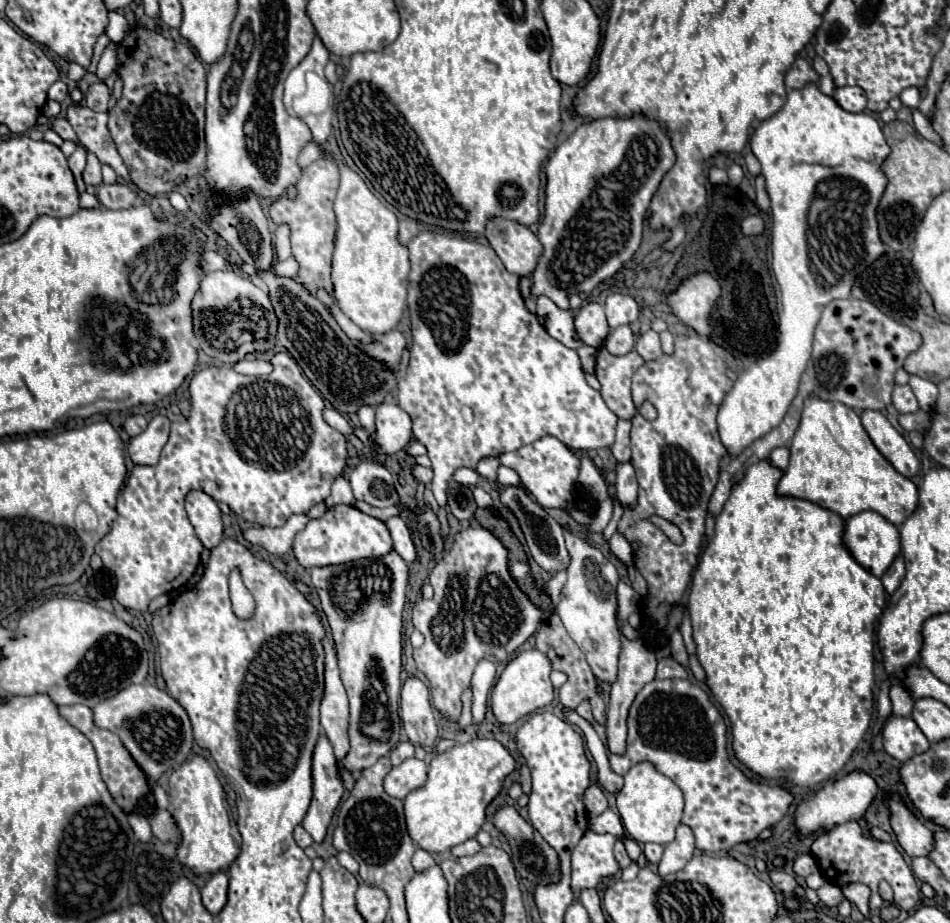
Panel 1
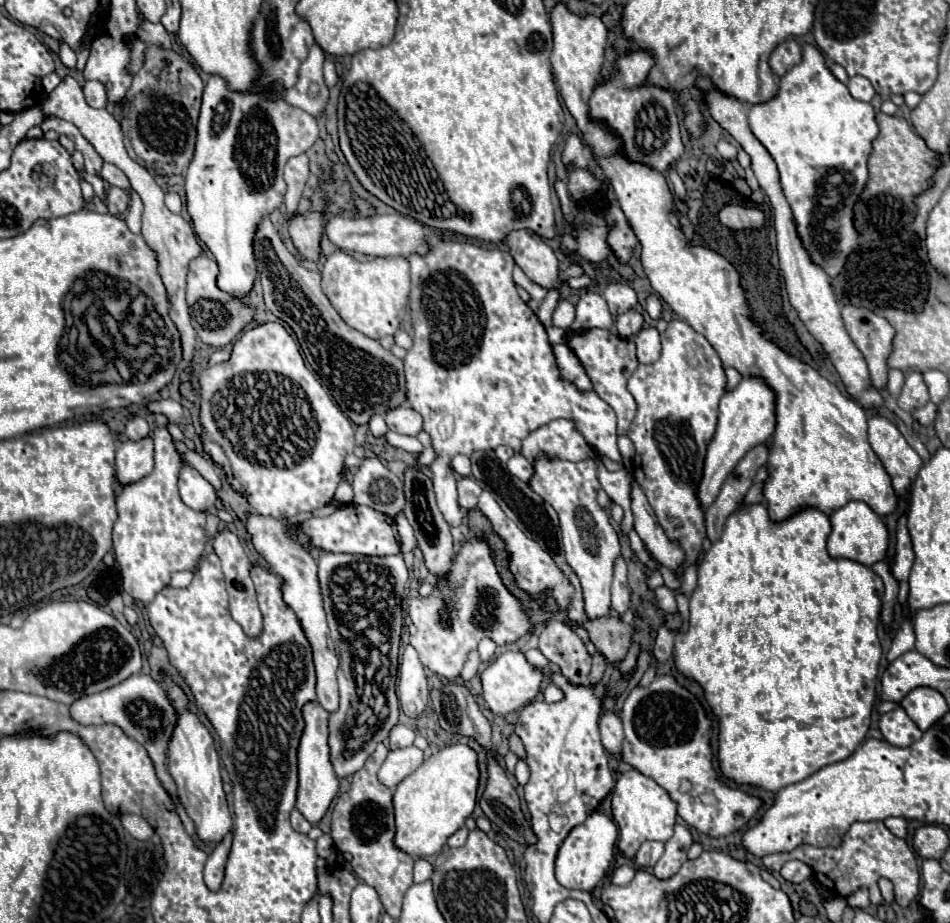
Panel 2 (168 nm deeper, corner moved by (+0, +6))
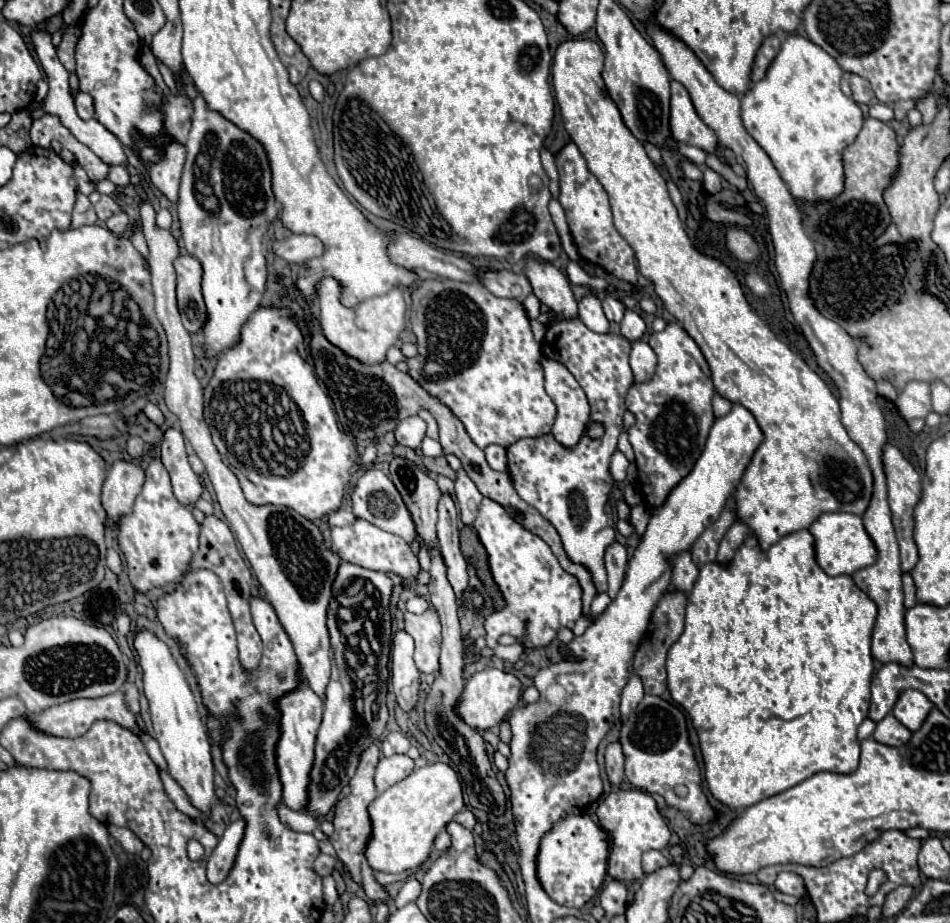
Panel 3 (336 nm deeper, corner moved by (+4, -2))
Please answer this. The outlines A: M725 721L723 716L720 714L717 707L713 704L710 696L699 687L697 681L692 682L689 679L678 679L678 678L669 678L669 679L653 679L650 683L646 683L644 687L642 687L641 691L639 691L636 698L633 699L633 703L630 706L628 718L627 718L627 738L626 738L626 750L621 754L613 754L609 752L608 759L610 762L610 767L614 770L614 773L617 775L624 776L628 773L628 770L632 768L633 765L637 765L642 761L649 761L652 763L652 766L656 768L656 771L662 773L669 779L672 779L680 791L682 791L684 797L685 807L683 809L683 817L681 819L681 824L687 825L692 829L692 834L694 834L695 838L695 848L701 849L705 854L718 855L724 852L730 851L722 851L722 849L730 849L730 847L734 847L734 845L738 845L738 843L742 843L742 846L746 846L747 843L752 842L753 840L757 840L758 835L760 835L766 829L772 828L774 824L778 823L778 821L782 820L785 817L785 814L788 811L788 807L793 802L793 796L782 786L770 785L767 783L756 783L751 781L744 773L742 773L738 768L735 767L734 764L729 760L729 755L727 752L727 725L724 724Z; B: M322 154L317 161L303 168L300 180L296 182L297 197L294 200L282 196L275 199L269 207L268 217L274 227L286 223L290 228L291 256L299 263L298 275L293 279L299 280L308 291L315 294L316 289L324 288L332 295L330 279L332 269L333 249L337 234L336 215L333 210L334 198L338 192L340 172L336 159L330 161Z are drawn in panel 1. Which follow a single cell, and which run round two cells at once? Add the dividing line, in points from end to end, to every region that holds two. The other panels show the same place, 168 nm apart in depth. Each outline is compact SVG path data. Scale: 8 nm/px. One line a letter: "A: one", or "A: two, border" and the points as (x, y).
A: one
B: one

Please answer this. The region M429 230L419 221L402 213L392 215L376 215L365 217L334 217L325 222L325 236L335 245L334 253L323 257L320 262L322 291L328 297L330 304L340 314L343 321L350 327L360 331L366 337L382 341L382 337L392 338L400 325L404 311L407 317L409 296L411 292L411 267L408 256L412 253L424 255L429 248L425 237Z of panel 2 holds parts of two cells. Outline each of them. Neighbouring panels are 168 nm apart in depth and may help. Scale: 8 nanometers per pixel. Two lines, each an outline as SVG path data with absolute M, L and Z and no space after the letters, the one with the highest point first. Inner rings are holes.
M402 213L392 215L376 215L365 217L334 217L325 222L325 236L340 248L341 252L360 258L375 258L379 256L402 256L408 258L412 253L424 255L429 248L425 237L429 230L419 221Z
M336 248L334 253L322 258L320 272L322 291L347 325L379 341L386 335L392 338L402 329L400 321L404 311L407 317L411 292L411 267L406 257L360 258Z

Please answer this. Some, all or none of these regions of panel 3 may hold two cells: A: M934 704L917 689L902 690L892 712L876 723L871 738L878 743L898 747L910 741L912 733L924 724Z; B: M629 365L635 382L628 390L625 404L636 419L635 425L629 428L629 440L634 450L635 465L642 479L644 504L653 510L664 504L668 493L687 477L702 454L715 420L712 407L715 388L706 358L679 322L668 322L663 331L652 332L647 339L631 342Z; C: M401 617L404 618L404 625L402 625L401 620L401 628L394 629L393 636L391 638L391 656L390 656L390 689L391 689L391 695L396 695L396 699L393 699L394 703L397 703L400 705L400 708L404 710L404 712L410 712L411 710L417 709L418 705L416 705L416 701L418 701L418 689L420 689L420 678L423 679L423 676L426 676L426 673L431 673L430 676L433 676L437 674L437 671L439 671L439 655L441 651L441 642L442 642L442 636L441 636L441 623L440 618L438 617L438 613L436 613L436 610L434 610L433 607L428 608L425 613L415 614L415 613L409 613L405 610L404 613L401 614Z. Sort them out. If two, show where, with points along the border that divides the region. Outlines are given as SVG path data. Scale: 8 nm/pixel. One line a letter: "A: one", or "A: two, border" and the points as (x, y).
A: two, border (891, 713), (902, 723), (912, 732)
B: two, border (647, 339), (646, 341), (656, 356), (654, 372), (647, 380), (634, 382)
C: two, border (400, 628), (404, 629), (412, 638), (414, 643), (412, 653), (414, 663), (422, 676)

